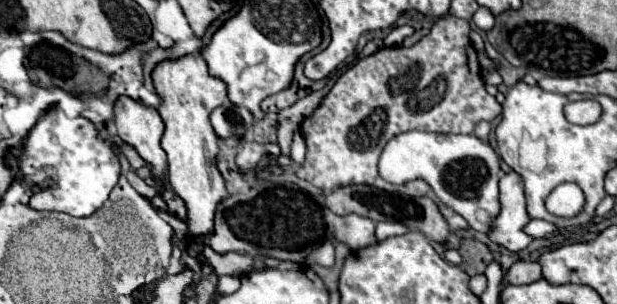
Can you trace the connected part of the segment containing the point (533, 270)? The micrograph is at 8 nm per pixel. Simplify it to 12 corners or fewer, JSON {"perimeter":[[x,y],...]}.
{"perimeter":[[518,260],[506,272],[506,284],[530,284],[542,278],[538,262]]}

